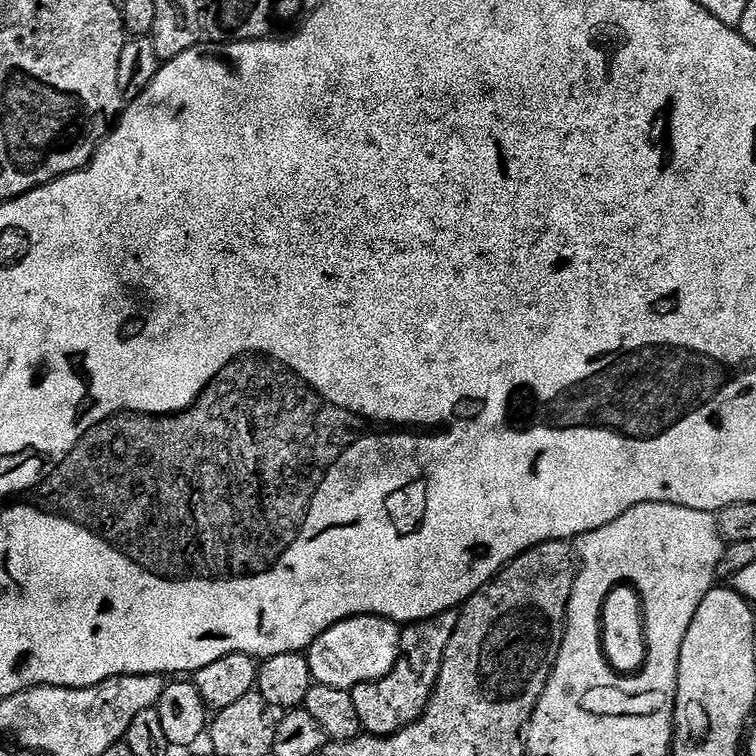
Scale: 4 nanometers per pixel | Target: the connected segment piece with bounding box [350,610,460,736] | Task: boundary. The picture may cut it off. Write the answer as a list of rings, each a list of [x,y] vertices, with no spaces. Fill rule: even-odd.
[[[453,610],[432,616],[429,620],[418,620],[409,624],[400,634],[400,656],[396,664],[381,680],[362,682],[350,689],[354,698],[354,710],[358,710],[361,729],[370,736],[393,736],[406,726],[418,722],[418,718],[426,710],[432,692],[436,689],[438,674],[442,670],[442,662],[446,654],[446,646],[450,646],[450,638],[458,626],[459,611]]]

